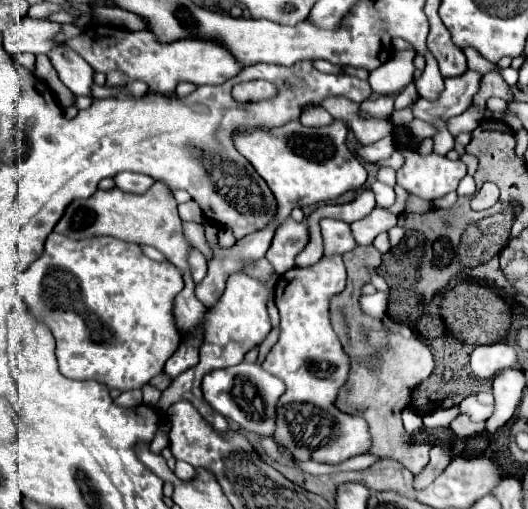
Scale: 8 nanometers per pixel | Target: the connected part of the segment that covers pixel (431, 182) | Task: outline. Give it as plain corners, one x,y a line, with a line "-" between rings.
397,132
395,134
397,146
405,148
405,164
397,170
397,184
403,186
407,192
423,198
423,200
435,200
445,196
447,192
457,190
461,178
467,174
467,168
461,160
447,160
445,156
439,154
427,154
427,156
419,156
411,146
407,146
409,136
407,132

